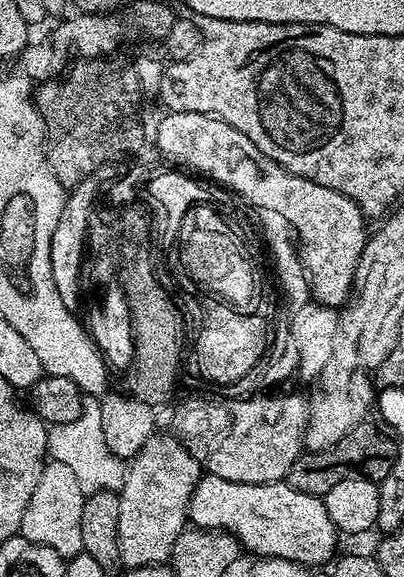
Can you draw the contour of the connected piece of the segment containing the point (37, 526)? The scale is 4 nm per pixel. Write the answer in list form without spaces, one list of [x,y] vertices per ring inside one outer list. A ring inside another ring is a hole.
[[[56,459],[44,462],[41,478],[37,480],[37,489],[33,489],[33,497],[29,497],[25,517],[21,517],[19,534],[37,545],[53,549],[65,561],[75,555],[82,555],[81,509],[84,498],[77,476],[66,465],[61,465],[61,461]]]

